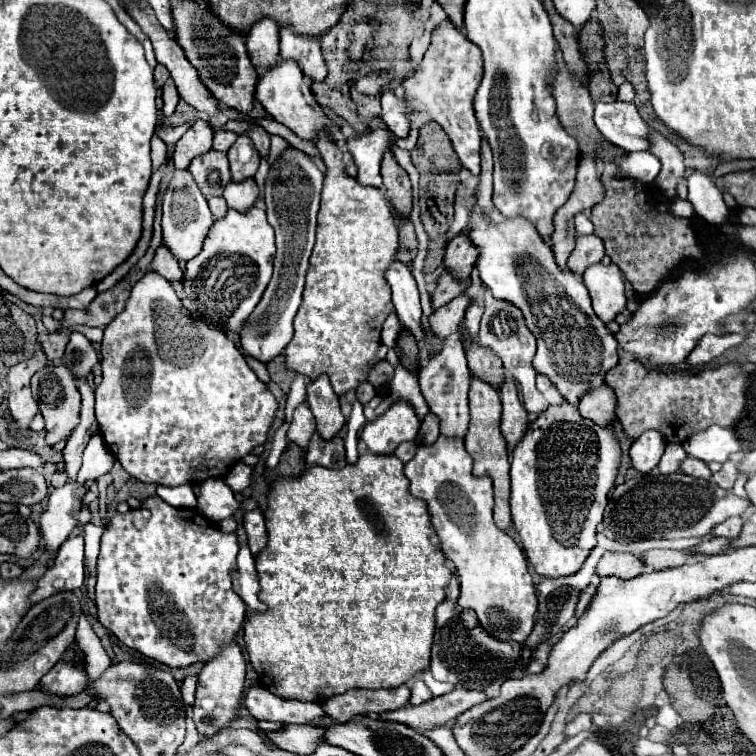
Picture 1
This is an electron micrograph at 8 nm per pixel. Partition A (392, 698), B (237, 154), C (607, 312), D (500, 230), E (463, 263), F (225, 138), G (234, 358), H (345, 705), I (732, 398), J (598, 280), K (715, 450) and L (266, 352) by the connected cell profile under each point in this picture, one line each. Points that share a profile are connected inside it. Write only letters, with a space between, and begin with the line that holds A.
A H
B
C J
D
E
F
G
I
K
L

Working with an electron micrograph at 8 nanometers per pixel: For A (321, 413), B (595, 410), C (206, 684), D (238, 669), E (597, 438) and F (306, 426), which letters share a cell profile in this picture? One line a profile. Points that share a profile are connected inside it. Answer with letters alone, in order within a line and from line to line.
A
B
C D
E
F

